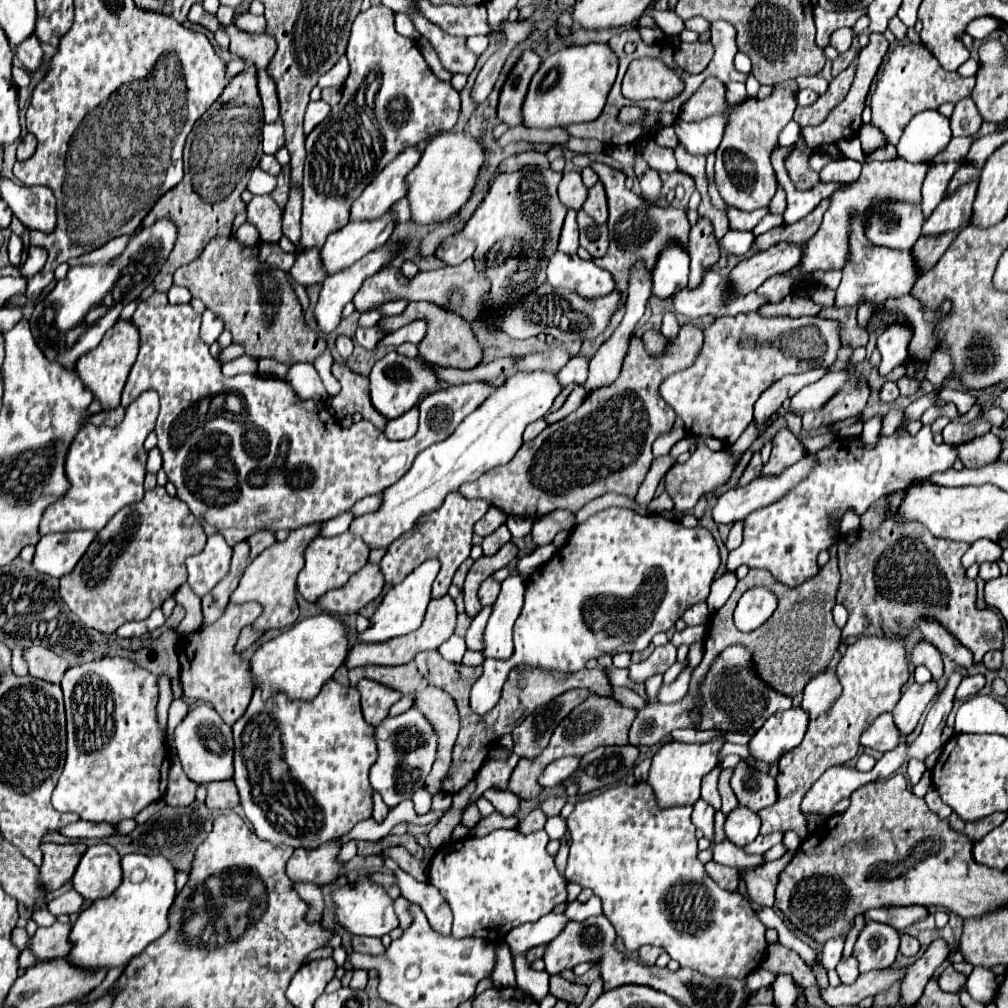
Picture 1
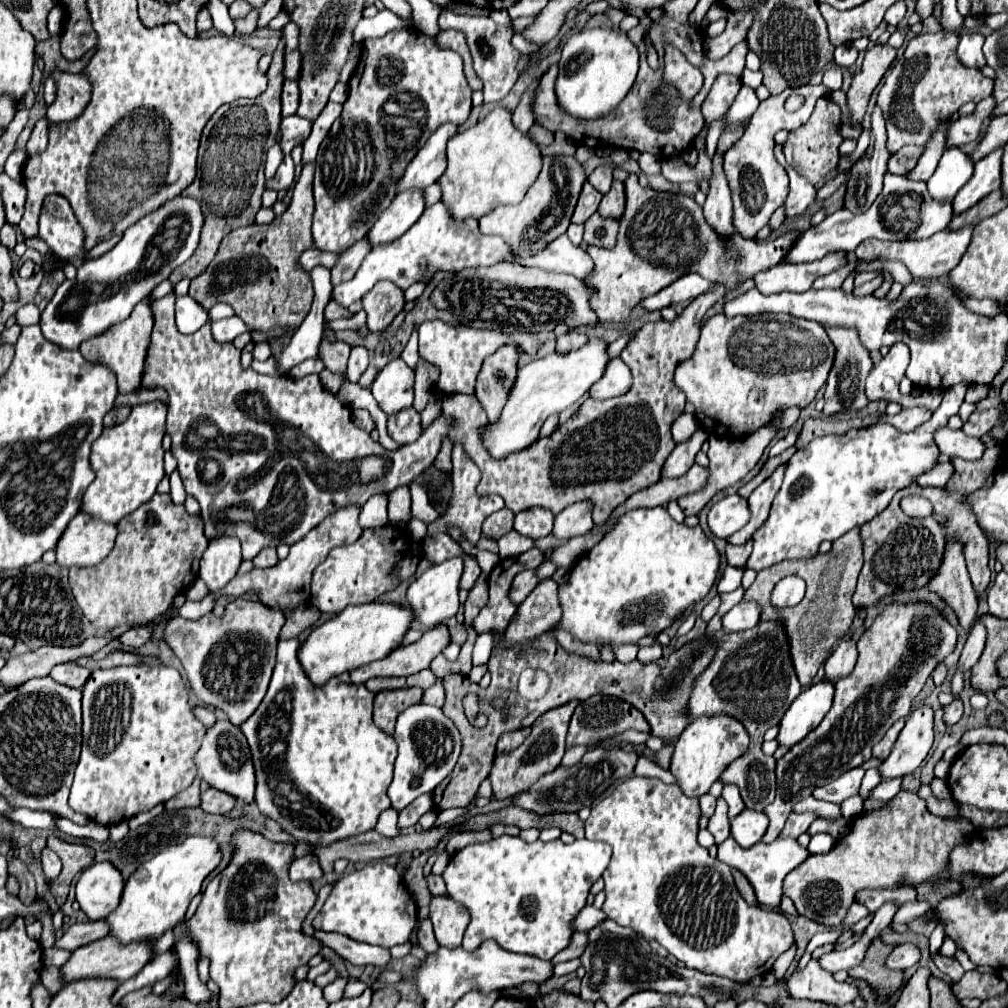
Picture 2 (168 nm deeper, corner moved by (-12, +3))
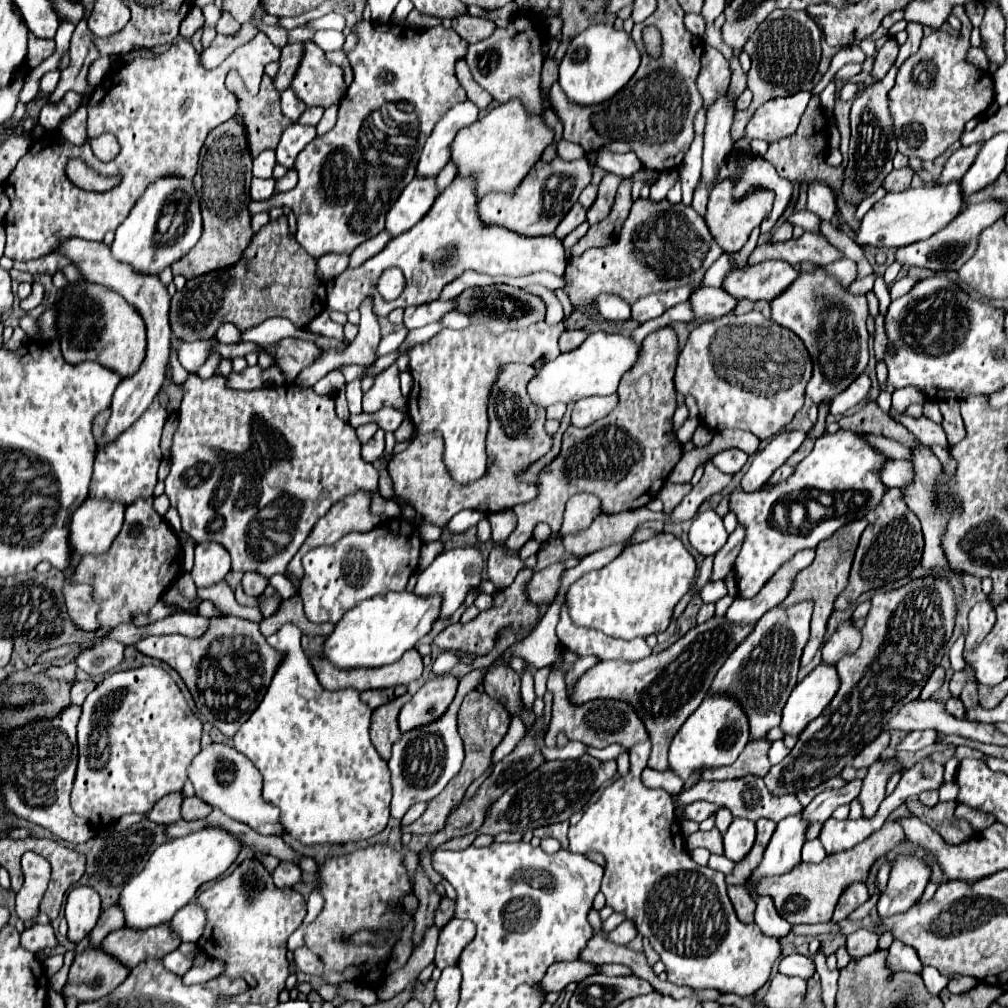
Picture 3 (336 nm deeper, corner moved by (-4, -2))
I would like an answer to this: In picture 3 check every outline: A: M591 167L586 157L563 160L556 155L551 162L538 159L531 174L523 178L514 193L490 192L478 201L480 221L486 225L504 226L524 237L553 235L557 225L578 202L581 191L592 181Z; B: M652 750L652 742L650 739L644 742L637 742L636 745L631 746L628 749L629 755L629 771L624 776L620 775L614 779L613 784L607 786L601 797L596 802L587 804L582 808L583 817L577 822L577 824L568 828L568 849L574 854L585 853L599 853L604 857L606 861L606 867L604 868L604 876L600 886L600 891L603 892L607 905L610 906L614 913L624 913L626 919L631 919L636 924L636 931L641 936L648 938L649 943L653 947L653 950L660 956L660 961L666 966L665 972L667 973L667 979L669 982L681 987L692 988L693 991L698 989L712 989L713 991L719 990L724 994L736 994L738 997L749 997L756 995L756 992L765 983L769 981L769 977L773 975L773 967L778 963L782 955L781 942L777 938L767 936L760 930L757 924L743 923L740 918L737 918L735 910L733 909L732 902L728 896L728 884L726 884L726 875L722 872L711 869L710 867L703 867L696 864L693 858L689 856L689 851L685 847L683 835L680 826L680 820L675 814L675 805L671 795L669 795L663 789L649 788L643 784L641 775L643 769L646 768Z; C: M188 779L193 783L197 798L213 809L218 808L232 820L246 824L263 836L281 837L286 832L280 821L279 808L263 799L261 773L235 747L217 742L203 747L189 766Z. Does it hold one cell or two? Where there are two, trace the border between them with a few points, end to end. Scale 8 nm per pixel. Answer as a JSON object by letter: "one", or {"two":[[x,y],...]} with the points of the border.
{"A":"one","B":"one","C":"one"}

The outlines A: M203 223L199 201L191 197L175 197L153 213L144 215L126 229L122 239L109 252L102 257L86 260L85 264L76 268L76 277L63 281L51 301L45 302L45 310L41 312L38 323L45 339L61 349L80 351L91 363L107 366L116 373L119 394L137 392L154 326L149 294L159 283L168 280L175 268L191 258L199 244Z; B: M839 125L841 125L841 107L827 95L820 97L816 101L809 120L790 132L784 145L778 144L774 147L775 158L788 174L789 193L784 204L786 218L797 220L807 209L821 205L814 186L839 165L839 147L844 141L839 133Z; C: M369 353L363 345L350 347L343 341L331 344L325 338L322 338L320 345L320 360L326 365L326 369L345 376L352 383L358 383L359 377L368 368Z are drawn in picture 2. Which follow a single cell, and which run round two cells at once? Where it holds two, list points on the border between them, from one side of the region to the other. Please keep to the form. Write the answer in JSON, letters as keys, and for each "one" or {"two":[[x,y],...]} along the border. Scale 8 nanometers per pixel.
{"A":{"two":[[148,299],[141,300],[120,322],[84,340],[78,349]]},"B":{"two":[[782,145],[782,153],[785,159],[814,185]]},"C":{"two":[[352,347],[347,357],[345,376]]}}

